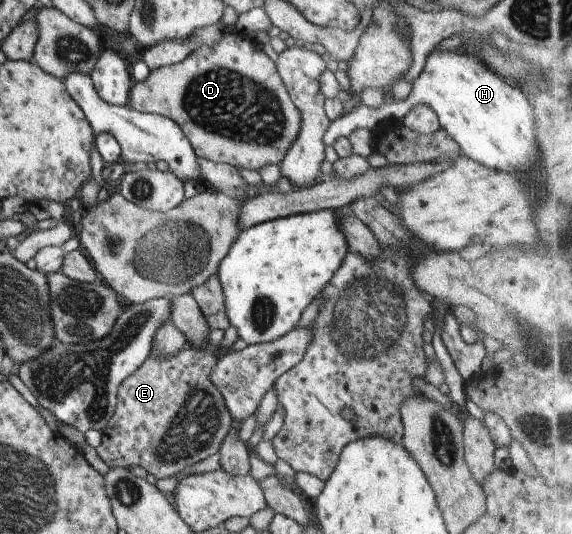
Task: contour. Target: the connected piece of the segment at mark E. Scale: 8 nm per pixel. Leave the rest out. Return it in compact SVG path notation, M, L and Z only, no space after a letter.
M185 346L169 357L152 354L120 382L113 415L101 430L100 444L95 448L108 467L113 469L138 466L154 478L162 480L170 476L178 477L200 461L219 452L219 446L228 432L232 418L225 407L223 396L209 379L218 356L219 353L212 347L192 346Z

